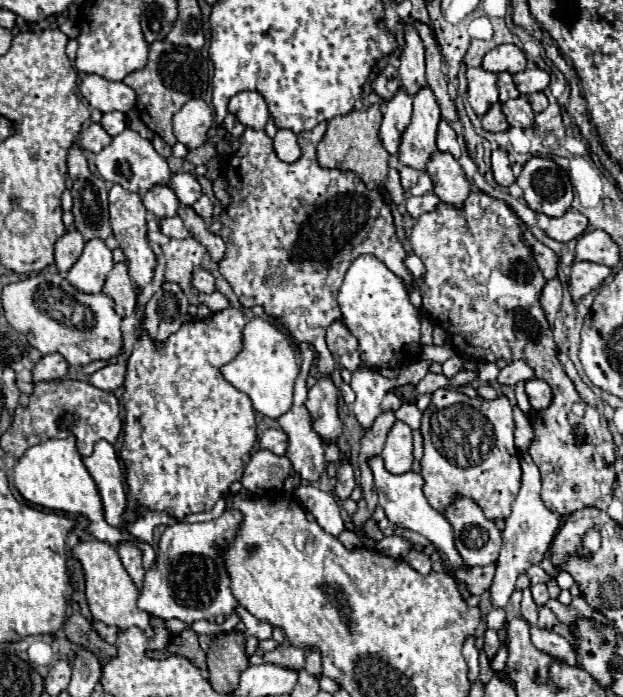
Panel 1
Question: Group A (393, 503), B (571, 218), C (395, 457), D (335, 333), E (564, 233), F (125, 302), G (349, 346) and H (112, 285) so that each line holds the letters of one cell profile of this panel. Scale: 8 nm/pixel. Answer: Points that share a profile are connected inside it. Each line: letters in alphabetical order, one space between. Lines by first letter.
A
B E
C
D G
F H

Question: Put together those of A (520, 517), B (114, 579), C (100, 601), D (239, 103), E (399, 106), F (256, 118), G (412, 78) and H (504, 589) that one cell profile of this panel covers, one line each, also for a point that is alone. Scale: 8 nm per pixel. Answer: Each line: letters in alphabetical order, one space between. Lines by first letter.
A H
B C
D F
E
G

